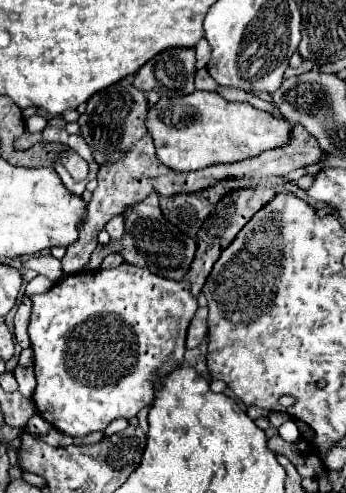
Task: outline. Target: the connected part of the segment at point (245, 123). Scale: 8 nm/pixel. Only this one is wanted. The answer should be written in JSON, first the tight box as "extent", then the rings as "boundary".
{"extent":[145,91,291,171],"boundary":[[[195,91],[191,95],[181,95],[175,99],[163,99],[161,103],[163,103],[161,107],[157,103],[155,107],[149,109],[145,127],[147,127],[147,133],[155,141],[157,157],[173,171],[195,171],[195,169],[203,169],[215,163],[235,163],[235,161],[255,157],[265,149],[281,147],[287,141],[289,131],[291,131],[291,125],[287,121],[275,119],[269,113],[255,109],[251,103],[227,101],[219,93],[213,93],[213,91]]]}

